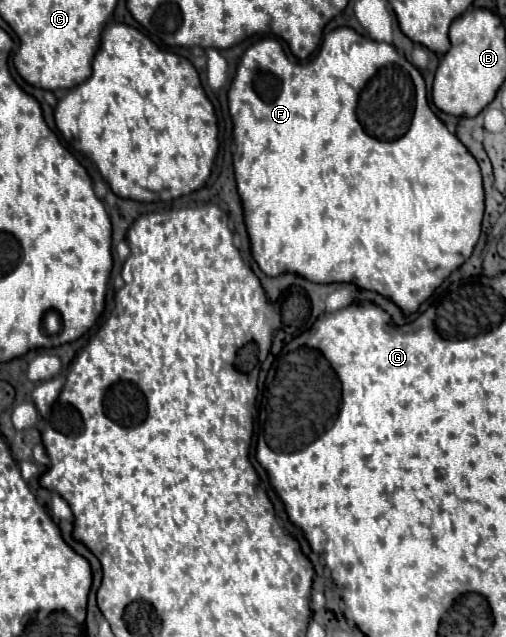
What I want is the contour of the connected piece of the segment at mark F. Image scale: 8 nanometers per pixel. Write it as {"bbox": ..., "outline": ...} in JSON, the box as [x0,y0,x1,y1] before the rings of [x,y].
{"bbox":[227,27,483,315],"outline":[[[339,27],[323,39],[315,59],[311,57],[309,61],[295,63],[285,55],[277,39],[263,39],[243,53],[239,69],[231,81],[227,101],[229,115],[233,119],[233,141],[237,145],[233,155],[233,171],[243,203],[243,219],[251,243],[251,255],[267,277],[295,273],[311,283],[353,283],[361,289],[389,297],[405,315],[411,315],[455,269],[471,257],[481,235],[483,219],[483,183],[479,165],[461,145],[461,141],[449,133],[429,109],[421,73],[405,57],[401,57],[393,45],[377,43],[355,33],[353,29]]]}

